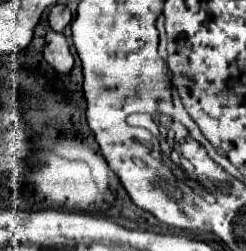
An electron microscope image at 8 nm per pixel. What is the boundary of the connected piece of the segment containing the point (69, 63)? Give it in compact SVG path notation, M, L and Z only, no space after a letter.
M53 30L47 32L43 56L57 72L69 72L73 68L73 56L69 50L67 38L59 32L53 32Z

